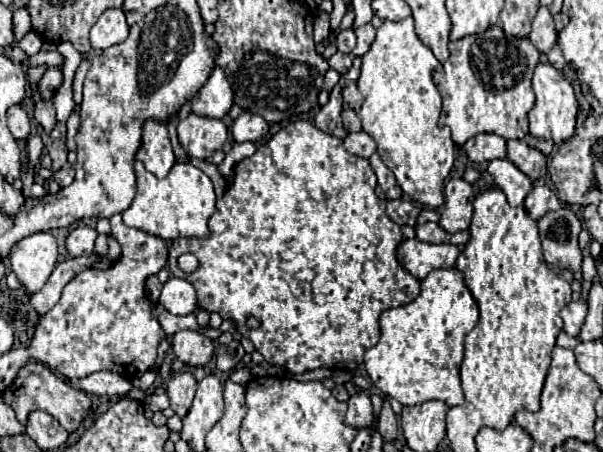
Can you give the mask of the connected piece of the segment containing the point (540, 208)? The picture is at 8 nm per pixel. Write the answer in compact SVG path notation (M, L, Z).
M538 183L538 185L534 185L532 191L528 193L528 197L526 197L526 201L524 201L524 207L526 207L528 215L538 221L544 213L556 211L556 209L560 207L560 203L558 203L556 193L554 193L548 185Z

